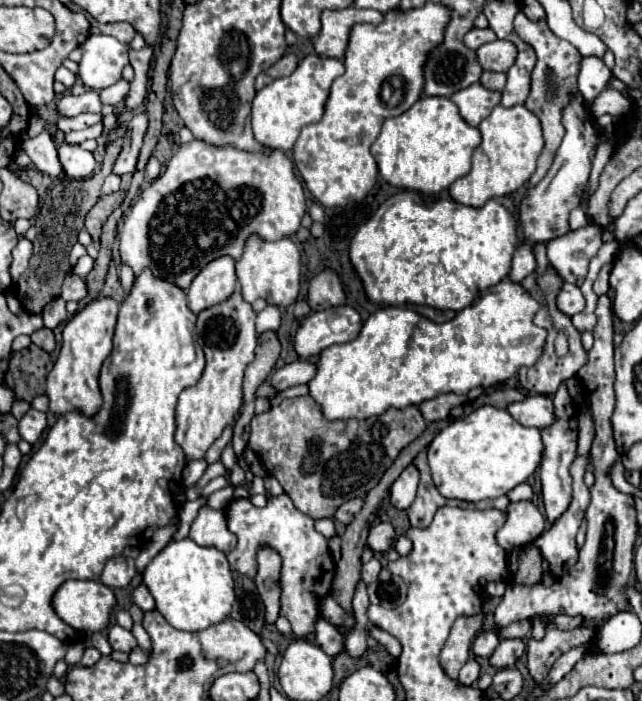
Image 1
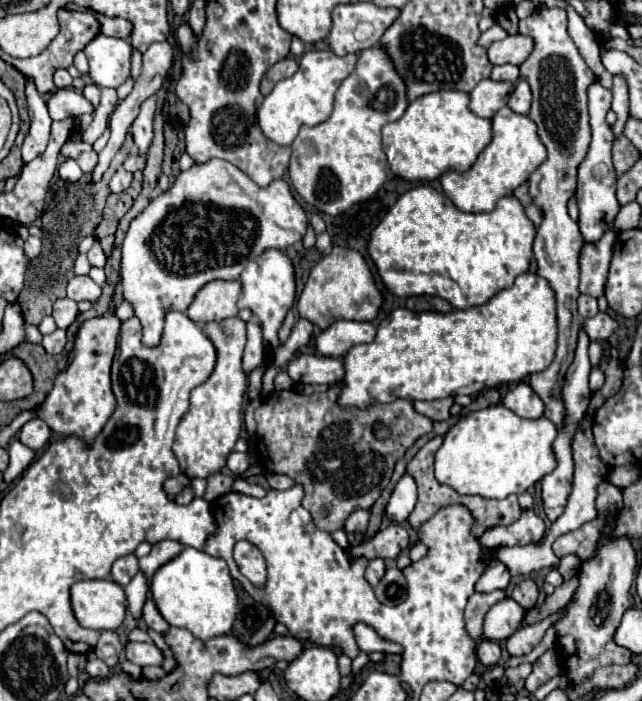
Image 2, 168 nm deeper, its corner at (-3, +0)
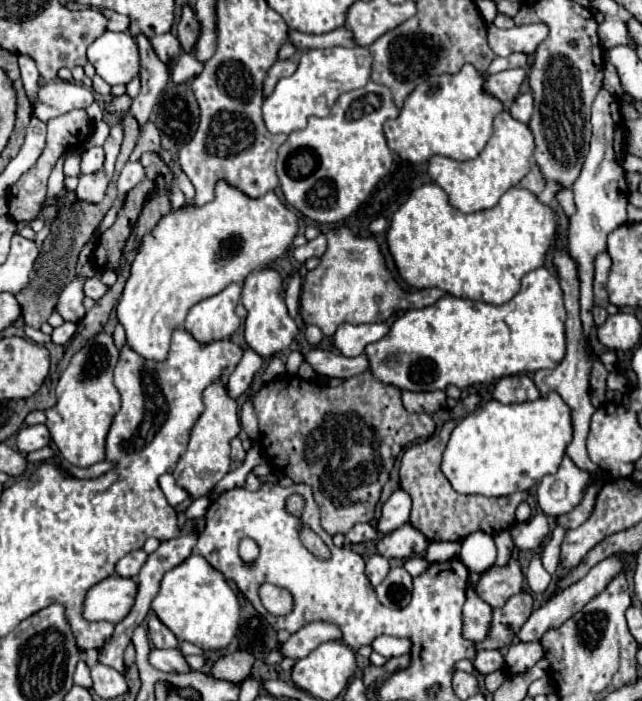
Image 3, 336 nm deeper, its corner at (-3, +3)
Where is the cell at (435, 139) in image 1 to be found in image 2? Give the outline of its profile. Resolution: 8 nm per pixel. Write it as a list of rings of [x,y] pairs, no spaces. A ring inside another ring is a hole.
[[[439,90],[413,100],[405,114],[383,126],[383,150],[395,176],[409,182],[435,180],[447,170],[465,172],[491,142],[491,120],[469,110],[469,94]]]

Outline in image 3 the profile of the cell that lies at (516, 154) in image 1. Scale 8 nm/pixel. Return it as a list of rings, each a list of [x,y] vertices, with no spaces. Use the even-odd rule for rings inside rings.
[[[503,111],[495,117],[493,127],[495,127],[493,137],[475,159],[463,161],[463,163],[441,155],[435,155],[429,159],[431,179],[449,195],[449,203],[463,213],[475,213],[475,211],[495,207],[499,197],[507,189],[515,187],[531,169],[535,139],[529,125],[513,119],[509,111]]]

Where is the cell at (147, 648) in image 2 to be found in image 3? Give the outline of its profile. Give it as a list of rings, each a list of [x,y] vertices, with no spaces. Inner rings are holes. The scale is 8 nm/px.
[[[151,647],[149,663],[155,669],[159,669],[159,671],[179,671],[179,673],[189,671],[189,665],[185,663],[183,655],[177,649],[157,649],[157,647]]]

